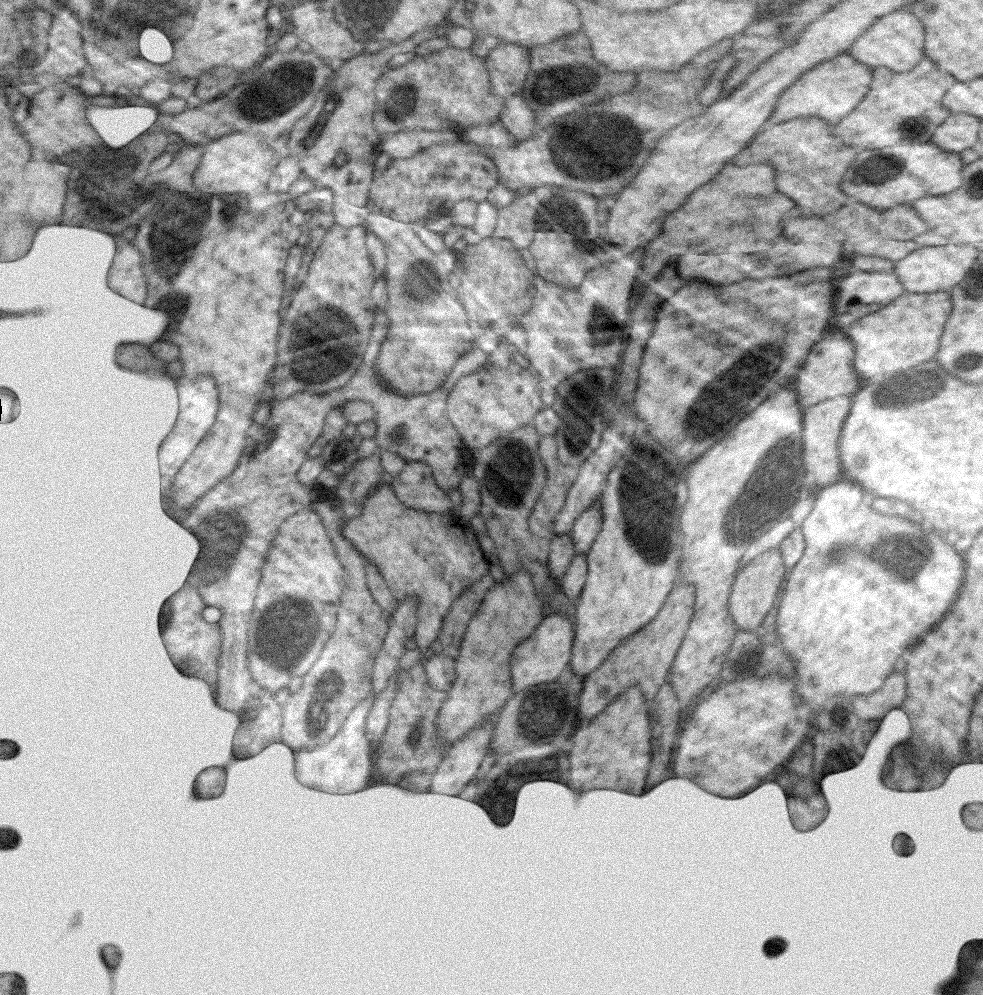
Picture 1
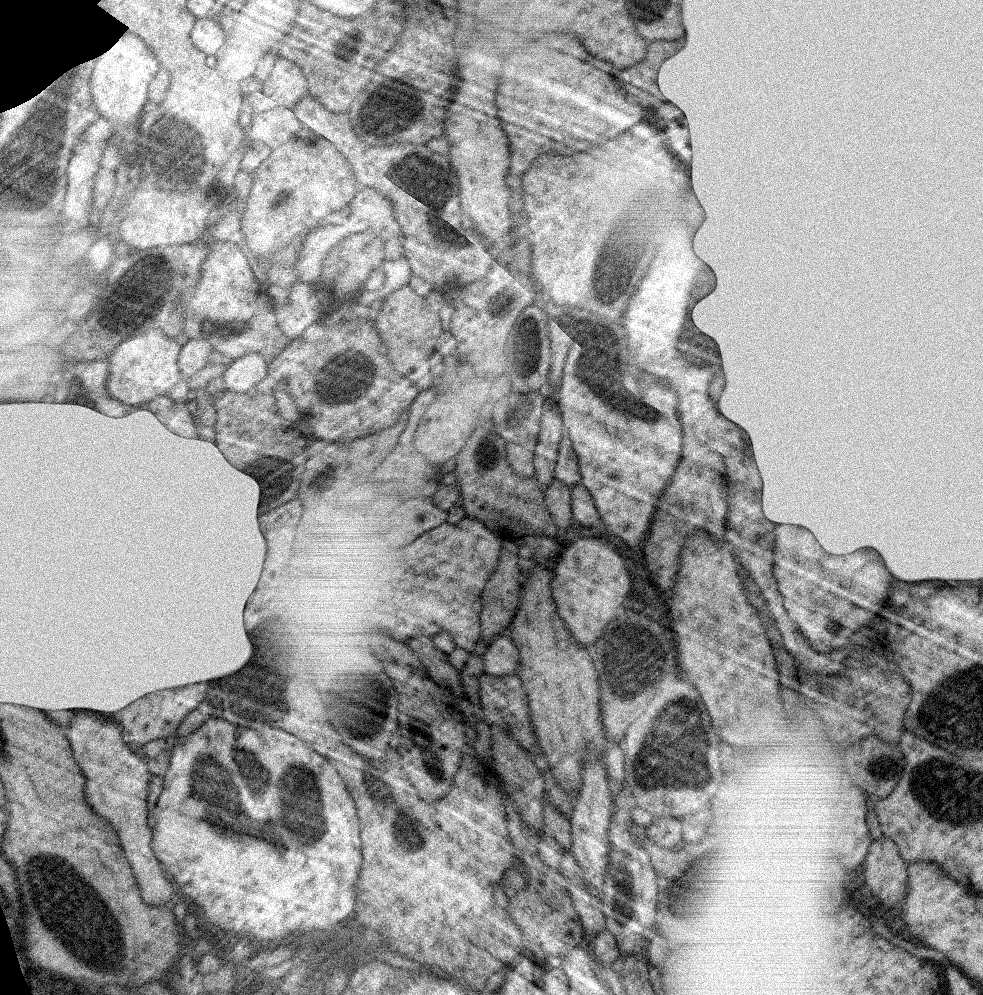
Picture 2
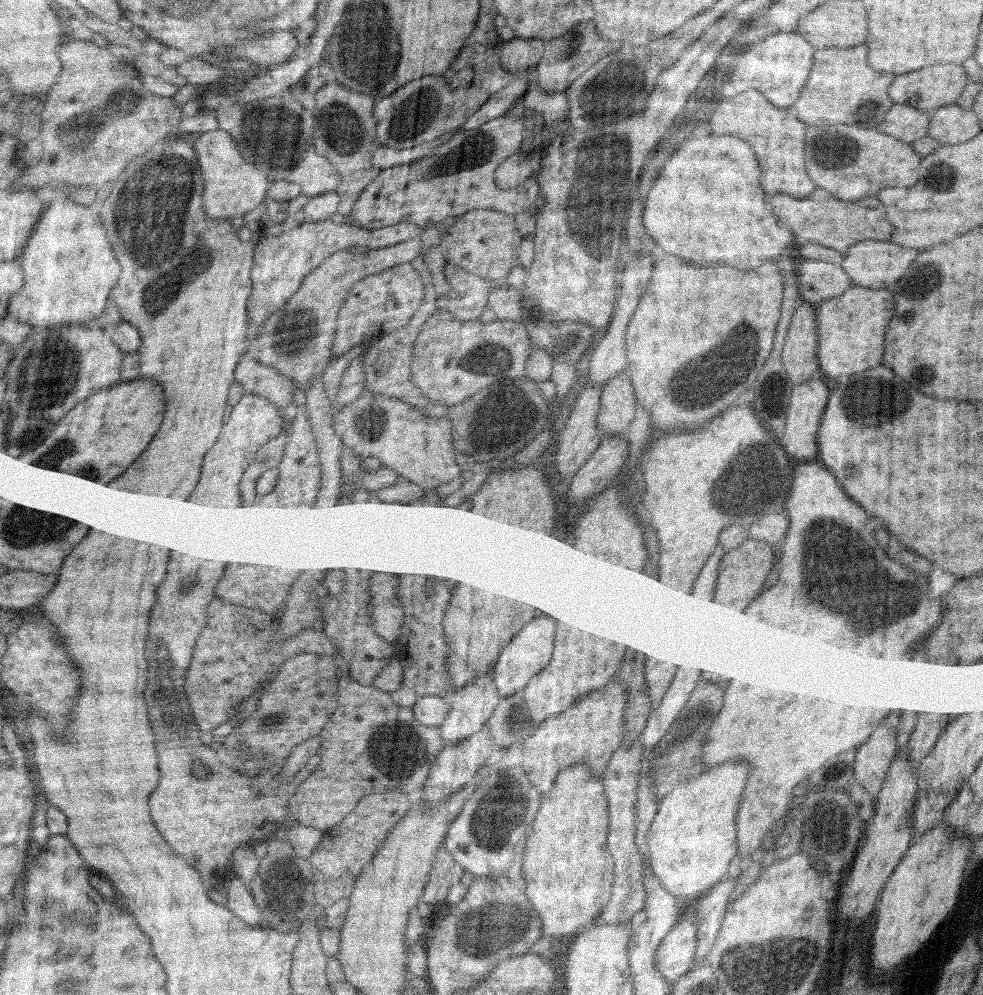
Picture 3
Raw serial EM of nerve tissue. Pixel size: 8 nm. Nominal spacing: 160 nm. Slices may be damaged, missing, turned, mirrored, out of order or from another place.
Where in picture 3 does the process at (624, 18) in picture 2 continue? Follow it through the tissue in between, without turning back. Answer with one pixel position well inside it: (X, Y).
(776, 137)

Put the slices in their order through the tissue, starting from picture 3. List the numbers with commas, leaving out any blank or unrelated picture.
3, 1, 2

